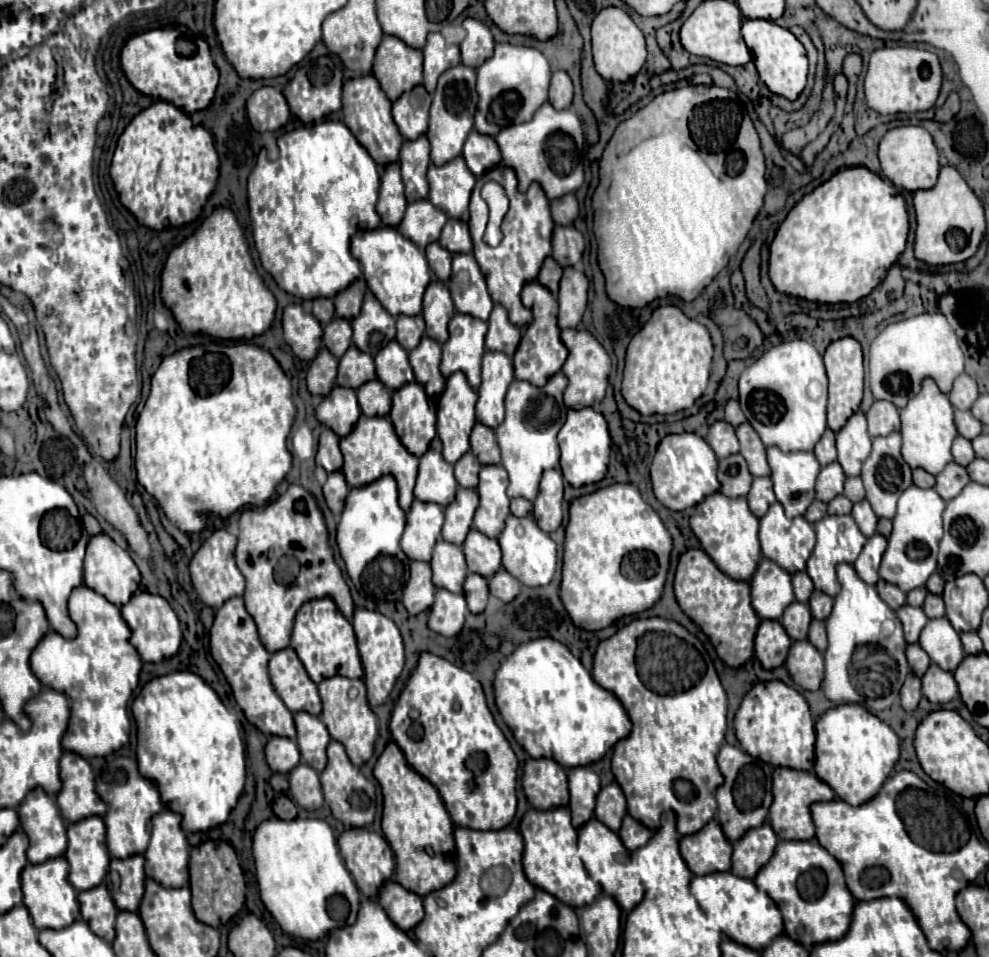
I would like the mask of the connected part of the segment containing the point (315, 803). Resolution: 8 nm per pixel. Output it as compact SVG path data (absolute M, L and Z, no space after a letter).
M298 764L298 768L294 768L288 774L288 780L290 780L290 796L300 808L312 812L324 804L320 776L318 772L314 772L314 768L310 768L308 764Z

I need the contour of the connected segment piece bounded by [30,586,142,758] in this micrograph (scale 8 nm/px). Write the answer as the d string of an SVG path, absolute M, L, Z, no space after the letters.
M86 586L74 588L68 600L68 612L78 626L74 640L56 638L50 630L34 648L30 666L46 688L66 692L74 700L72 720L62 738L64 750L78 752L82 758L108 756L120 750L130 736L128 700L138 686L142 660L130 644L130 628L122 620L120 608L110 604Z

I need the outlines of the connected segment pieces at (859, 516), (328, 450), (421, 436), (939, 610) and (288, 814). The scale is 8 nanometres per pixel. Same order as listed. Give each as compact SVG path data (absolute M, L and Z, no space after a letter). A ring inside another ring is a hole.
M868 500L856 502L854 508L852 508L852 516L854 516L854 520L856 520L856 524L858 524L858 528L860 528L860 532L862 532L864 536L870 538L872 534L876 534L878 516L874 514L874 510L872 510L872 506L870 506Z
M324 428L322 434L320 434L316 464L322 466L328 474L340 470L342 464L344 464L342 452L340 452L340 438L330 428Z
M418 382L406 384L406 388L398 388L398 392L392 394L390 418L392 418L394 430L400 438L400 442L408 448L408 452L412 452L414 456L422 456L436 436L436 410L428 402L428 396L426 396L422 384L418 384Z
M928 594L926 596L926 602L922 606L922 610L926 612L928 618L942 618L946 614L946 608L944 608L944 600L936 594Z
M278 796L274 800L274 814L278 818L282 818L282 820L294 820L296 812L298 812L298 808L296 808L296 804L288 796Z

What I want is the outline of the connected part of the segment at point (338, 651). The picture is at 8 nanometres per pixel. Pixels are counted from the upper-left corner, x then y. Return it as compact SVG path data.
M318 598L318 600L310 600L310 602L302 604L302 608L298 610L296 620L294 620L290 646L296 650L308 676L316 684L322 682L324 678L332 678L332 676L346 676L346 678L362 678L364 676L354 628L342 616L338 606L330 598Z

